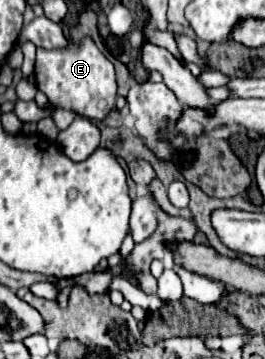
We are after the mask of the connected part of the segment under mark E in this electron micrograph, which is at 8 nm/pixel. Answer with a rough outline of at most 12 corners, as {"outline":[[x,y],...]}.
{"outline":[[89,36],[37,48],[33,74],[59,108],[103,120],[115,68]]}

